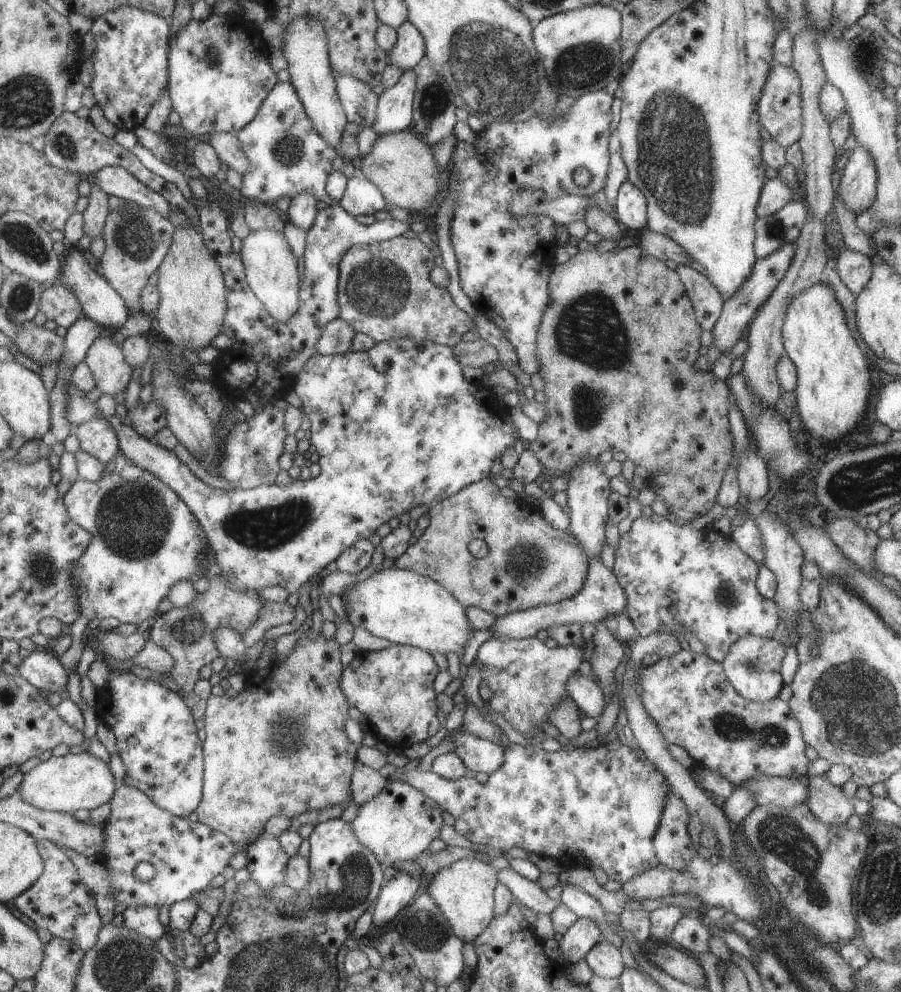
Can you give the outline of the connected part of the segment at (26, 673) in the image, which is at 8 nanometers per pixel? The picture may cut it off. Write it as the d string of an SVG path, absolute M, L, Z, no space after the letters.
M38 649L32 651L17 667L18 675L25 678L33 687L47 696L49 692L62 692L65 690L69 674L62 663L58 660L58 655L51 649Z

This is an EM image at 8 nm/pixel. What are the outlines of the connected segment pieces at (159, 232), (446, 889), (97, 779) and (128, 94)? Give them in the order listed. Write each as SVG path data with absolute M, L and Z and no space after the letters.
M126 202L108 213L103 230L105 252L97 265L100 273L125 300L131 316L141 313L141 290L150 284L149 278L157 272L168 254L175 232L176 227L168 217L136 203Z
M465 858L440 869L431 880L427 892L448 919L453 933L464 943L473 942L495 917L495 888L499 883L497 870L490 862Z
M68 753L61 757L51 757L24 774L19 784L19 795L24 802L45 811L73 813L76 810L92 810L105 802L110 802L118 781L109 765L90 753Z
M119 6L95 19L91 32L96 50L91 58L95 73L89 87L107 119L119 130L133 131L167 90L170 20L135 6Z

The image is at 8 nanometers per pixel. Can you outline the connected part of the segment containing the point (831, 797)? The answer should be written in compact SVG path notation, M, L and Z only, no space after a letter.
M826 775L807 779L809 795L806 800L810 810L826 824L843 825L854 814L853 801L846 797L841 787L833 785Z

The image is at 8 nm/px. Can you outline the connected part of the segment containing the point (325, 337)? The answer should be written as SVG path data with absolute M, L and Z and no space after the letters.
M344 319L329 322L322 336L316 343L320 355L339 355L347 353L352 348L352 339L357 332Z

